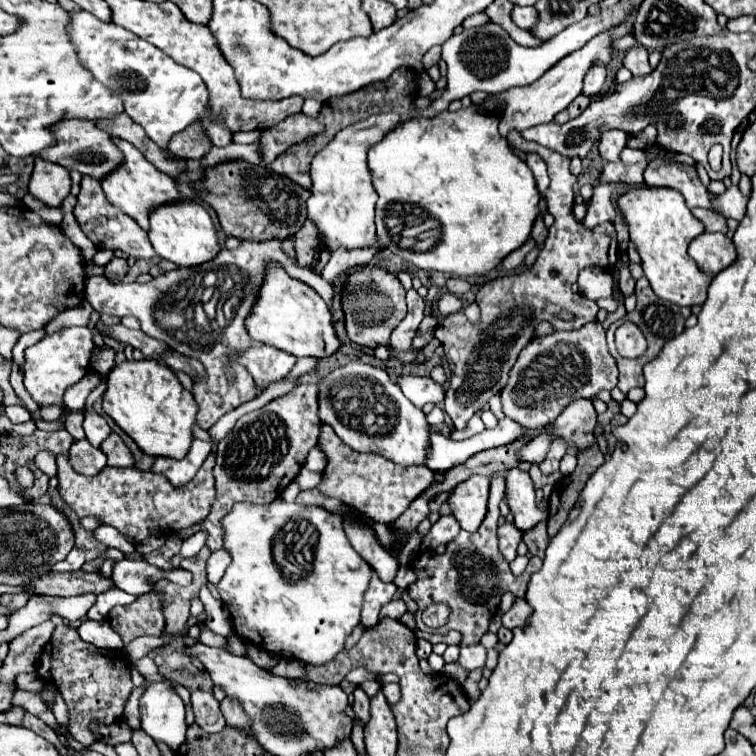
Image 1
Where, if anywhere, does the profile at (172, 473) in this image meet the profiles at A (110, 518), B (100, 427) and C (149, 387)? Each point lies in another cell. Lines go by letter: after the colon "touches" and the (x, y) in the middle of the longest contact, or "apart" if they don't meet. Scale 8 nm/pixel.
A: touches (188, 480)
B: apart
C: touches (175, 457)

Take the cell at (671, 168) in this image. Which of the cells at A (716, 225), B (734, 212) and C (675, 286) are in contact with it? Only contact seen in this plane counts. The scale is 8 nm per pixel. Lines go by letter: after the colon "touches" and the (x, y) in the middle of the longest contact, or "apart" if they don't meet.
A: touches (703, 207)
B: touches (711, 202)
C: touches (674, 189)

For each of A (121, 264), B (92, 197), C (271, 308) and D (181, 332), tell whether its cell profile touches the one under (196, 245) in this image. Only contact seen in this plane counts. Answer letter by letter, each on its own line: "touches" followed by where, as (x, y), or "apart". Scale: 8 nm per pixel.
A: apart
B: touches (150, 242)
C: apart
D: touches (200, 263)

